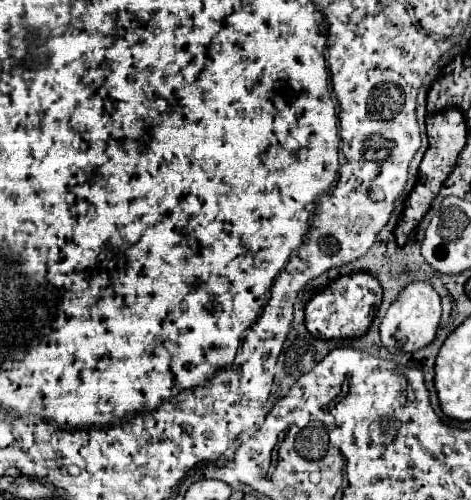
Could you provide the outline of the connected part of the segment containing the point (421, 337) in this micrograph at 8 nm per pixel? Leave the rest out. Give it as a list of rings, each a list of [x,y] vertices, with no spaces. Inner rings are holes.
[[[429,282],[407,284],[381,322],[381,340],[389,352],[415,352],[433,342],[441,318],[439,294]]]

